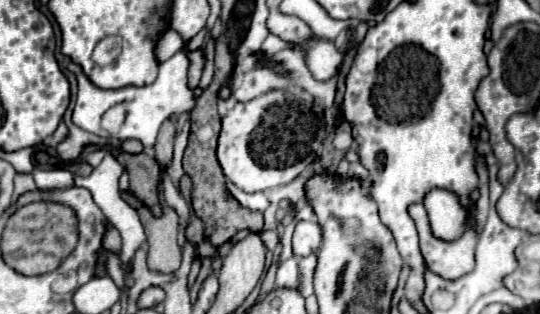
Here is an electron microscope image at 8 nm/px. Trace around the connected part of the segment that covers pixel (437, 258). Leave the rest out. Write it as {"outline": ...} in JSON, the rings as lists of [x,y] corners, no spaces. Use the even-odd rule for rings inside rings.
{"outline":[[[412,204],[408,208],[408,214],[416,218],[420,250],[428,270],[442,276],[444,280],[458,280],[458,276],[464,276],[466,272],[474,270],[474,248],[476,248],[474,226],[460,240],[444,242],[432,236],[424,204]]]}

